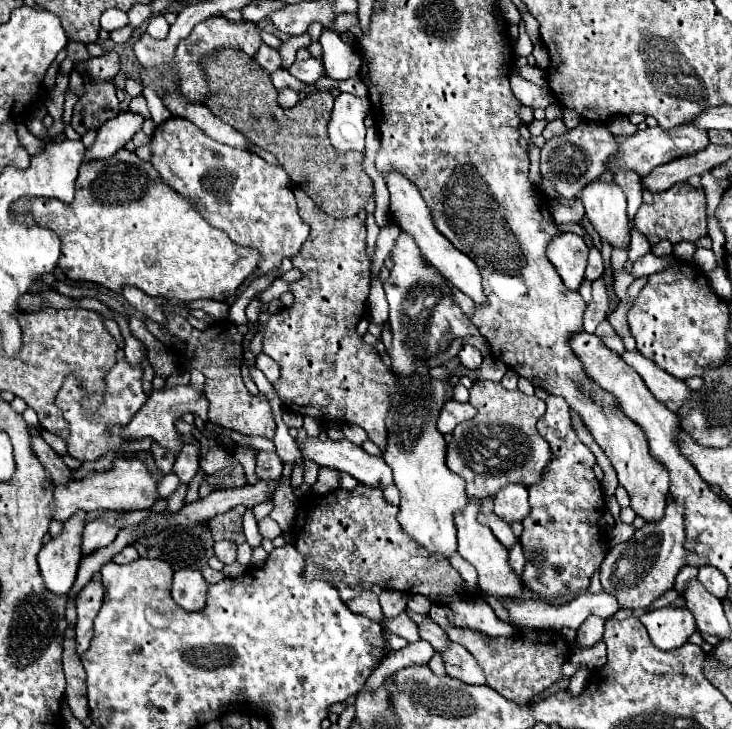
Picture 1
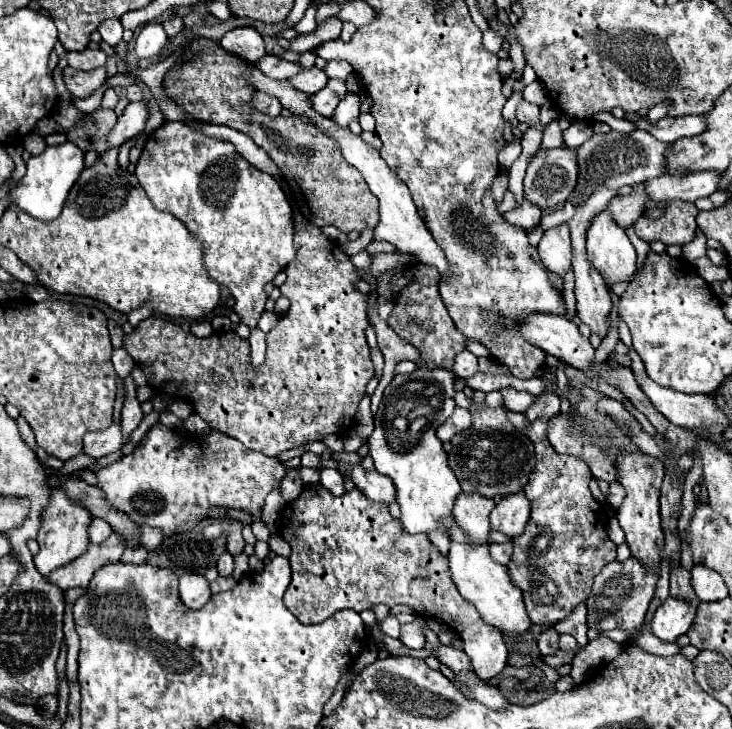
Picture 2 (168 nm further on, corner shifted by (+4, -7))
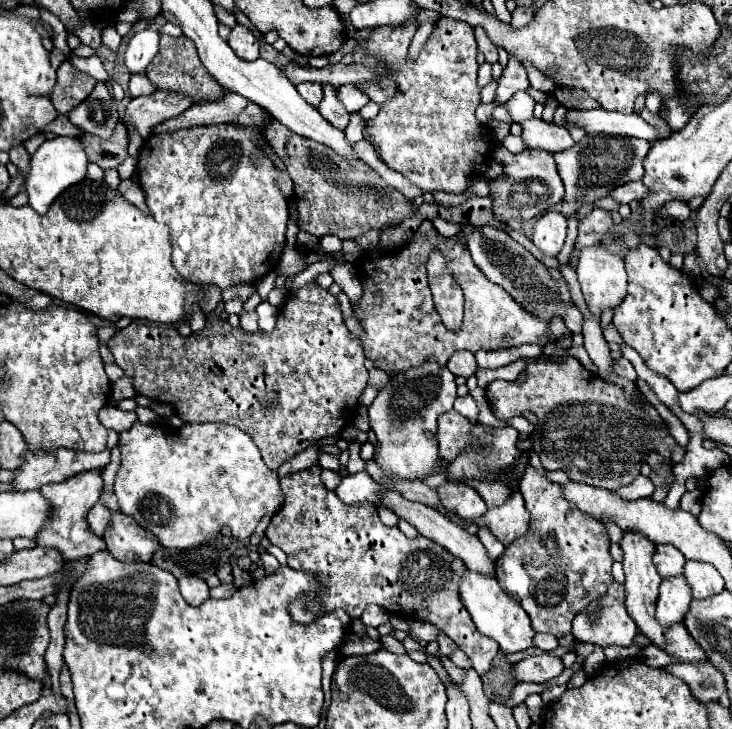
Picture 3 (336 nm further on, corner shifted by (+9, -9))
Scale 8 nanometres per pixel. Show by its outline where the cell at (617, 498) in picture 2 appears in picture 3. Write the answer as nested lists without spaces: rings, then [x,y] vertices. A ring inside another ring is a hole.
[[[637,476],[637,480],[633,480],[633,484],[629,486],[623,486],[617,490],[617,494],[623,498],[623,500],[637,500],[637,498],[645,498],[645,496],[651,496],[653,494],[653,482],[647,478],[647,476]]]

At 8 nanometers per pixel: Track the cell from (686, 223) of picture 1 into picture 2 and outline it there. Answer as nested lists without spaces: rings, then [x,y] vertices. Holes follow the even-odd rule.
[[[666,202],[664,214],[658,220],[650,220],[648,216],[640,216],[634,222],[636,236],[646,240],[648,244],[652,242],[664,242],[668,244],[678,244],[684,246],[692,242],[696,234],[696,214],[698,208],[692,202]]]

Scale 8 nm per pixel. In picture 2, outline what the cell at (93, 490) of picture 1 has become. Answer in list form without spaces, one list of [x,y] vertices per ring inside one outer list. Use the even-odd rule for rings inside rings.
[[[158,422],[148,430],[142,444],[132,454],[96,472],[98,478],[96,486],[104,492],[104,498],[110,502],[110,506],[124,512],[132,522],[160,528],[164,534],[170,536],[176,530],[190,528],[194,520],[206,518],[212,506],[248,510],[254,518],[258,518],[266,494],[280,484],[282,476],[284,476],[282,462],[278,462],[276,458],[262,456],[260,452],[252,452],[236,438],[230,438],[222,432],[188,438]]]

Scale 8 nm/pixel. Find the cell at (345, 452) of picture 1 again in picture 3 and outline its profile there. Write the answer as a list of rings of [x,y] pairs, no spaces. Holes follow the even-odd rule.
[[[385,488],[385,494],[383,494],[383,498],[381,498],[381,504],[387,506],[387,508],[391,508],[399,518],[405,518],[407,522],[411,522],[411,524],[419,530],[421,536],[425,536],[425,538],[429,538],[429,540],[441,544],[441,546],[447,548],[453,556],[461,558],[469,570],[481,572],[481,574],[485,574],[485,576],[493,576],[493,578],[495,578],[495,560],[489,560],[489,554],[485,552],[485,546],[479,542],[479,538],[477,538],[477,536],[471,536],[471,534],[465,532],[461,526],[449,522],[449,520],[447,520],[445,516],[441,516],[435,508],[429,508],[429,506],[419,504],[419,502],[409,502],[409,500],[405,500],[401,494],[397,494],[397,492],[389,490],[389,488]]]

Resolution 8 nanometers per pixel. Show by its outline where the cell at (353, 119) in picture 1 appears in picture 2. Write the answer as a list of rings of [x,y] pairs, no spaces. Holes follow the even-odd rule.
[[[348,92],[348,94],[340,100],[340,104],[338,104],[338,108],[336,108],[332,120],[334,120],[334,124],[338,124],[338,126],[342,126],[342,128],[346,130],[348,124],[358,118],[358,114],[360,114],[360,98],[358,98],[358,94]]]

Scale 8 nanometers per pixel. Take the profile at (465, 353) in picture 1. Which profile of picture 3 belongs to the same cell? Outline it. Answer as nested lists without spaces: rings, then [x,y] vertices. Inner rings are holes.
[[[461,350],[457,352],[449,362],[447,362],[447,368],[455,374],[455,376],[473,376],[475,370],[477,370],[477,362],[475,362],[475,356],[467,350]]]

